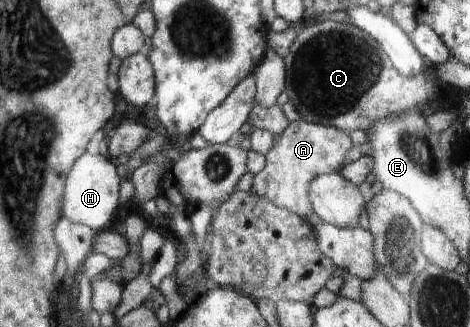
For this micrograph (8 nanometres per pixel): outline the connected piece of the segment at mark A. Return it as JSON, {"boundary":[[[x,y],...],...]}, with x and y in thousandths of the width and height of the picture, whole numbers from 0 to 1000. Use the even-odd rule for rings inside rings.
{"boundary":[[[645,367],[615,376],[587,425],[585,443],[579,443],[579,456],[566,468],[557,520],[538,535],[534,590],[545,590],[636,664],[660,664],[666,645],[655,609],[655,566],[672,535],[721,526],[736,502],[738,468],[749,450],[740,407],[715,388]]]}

